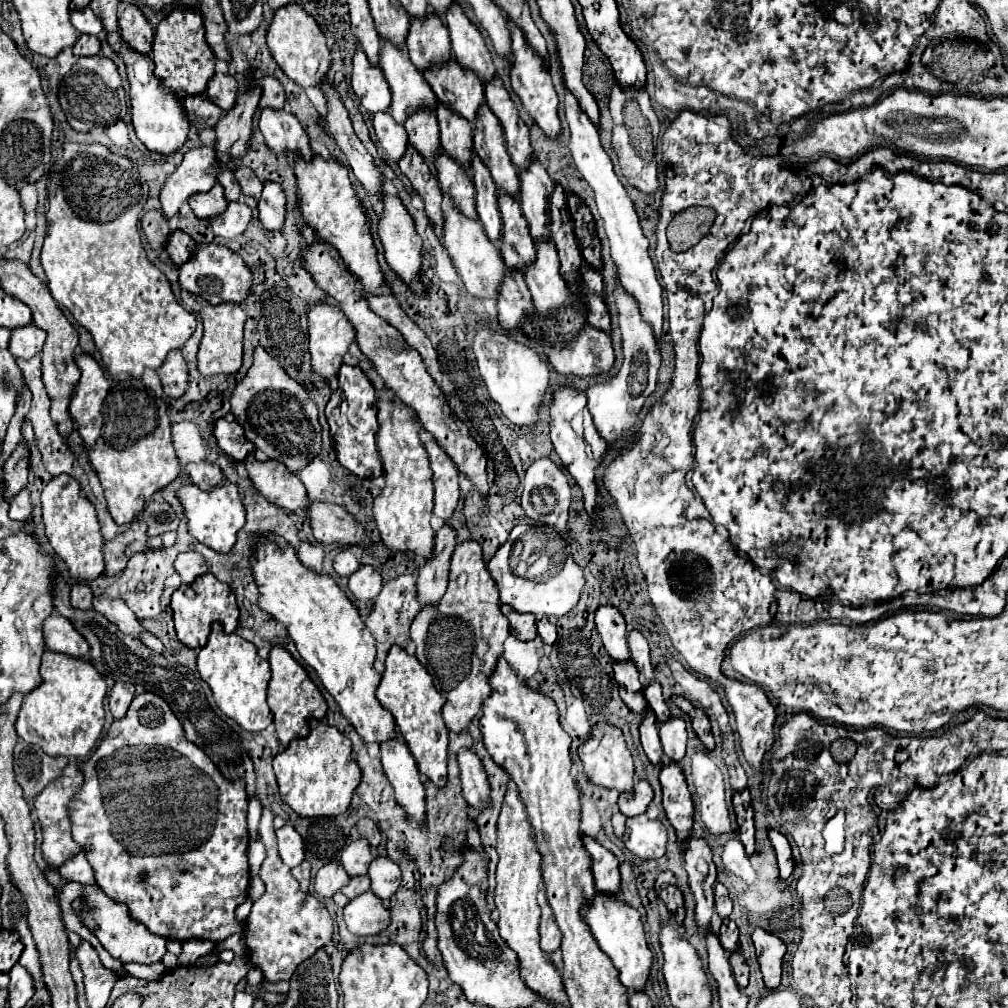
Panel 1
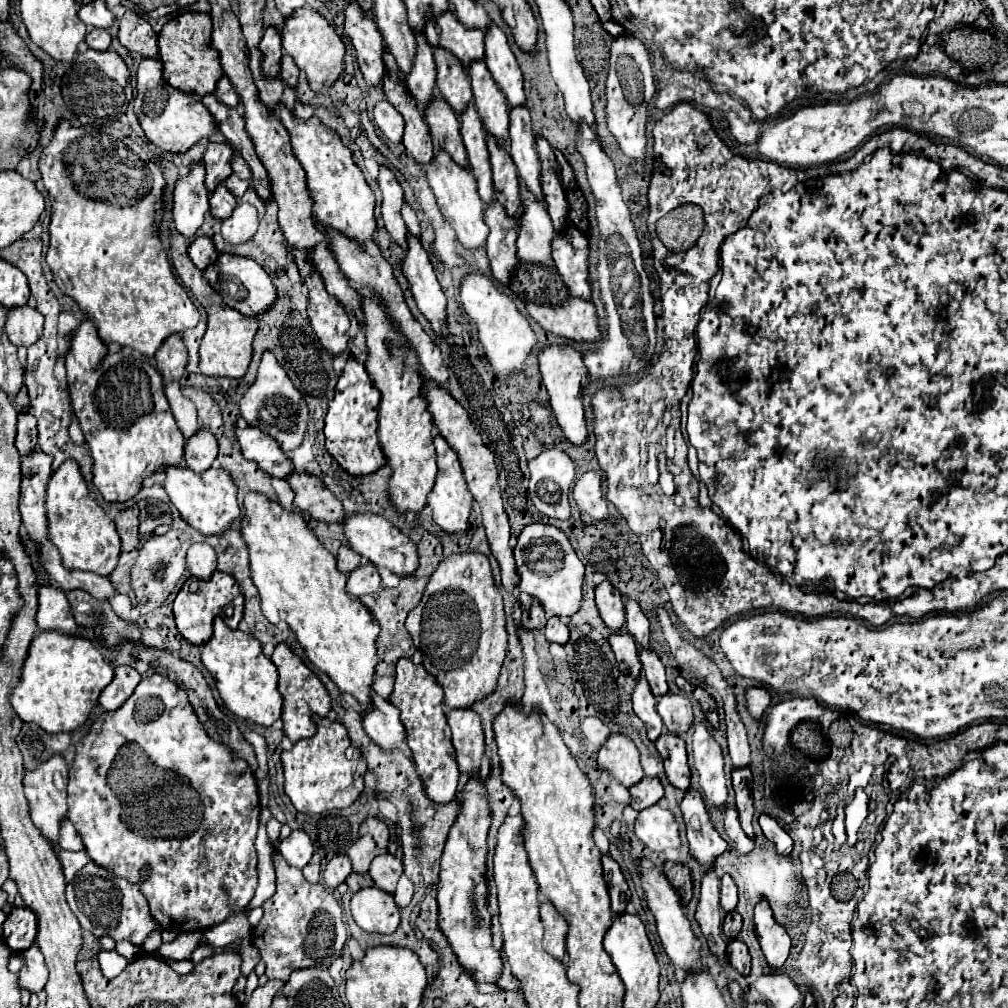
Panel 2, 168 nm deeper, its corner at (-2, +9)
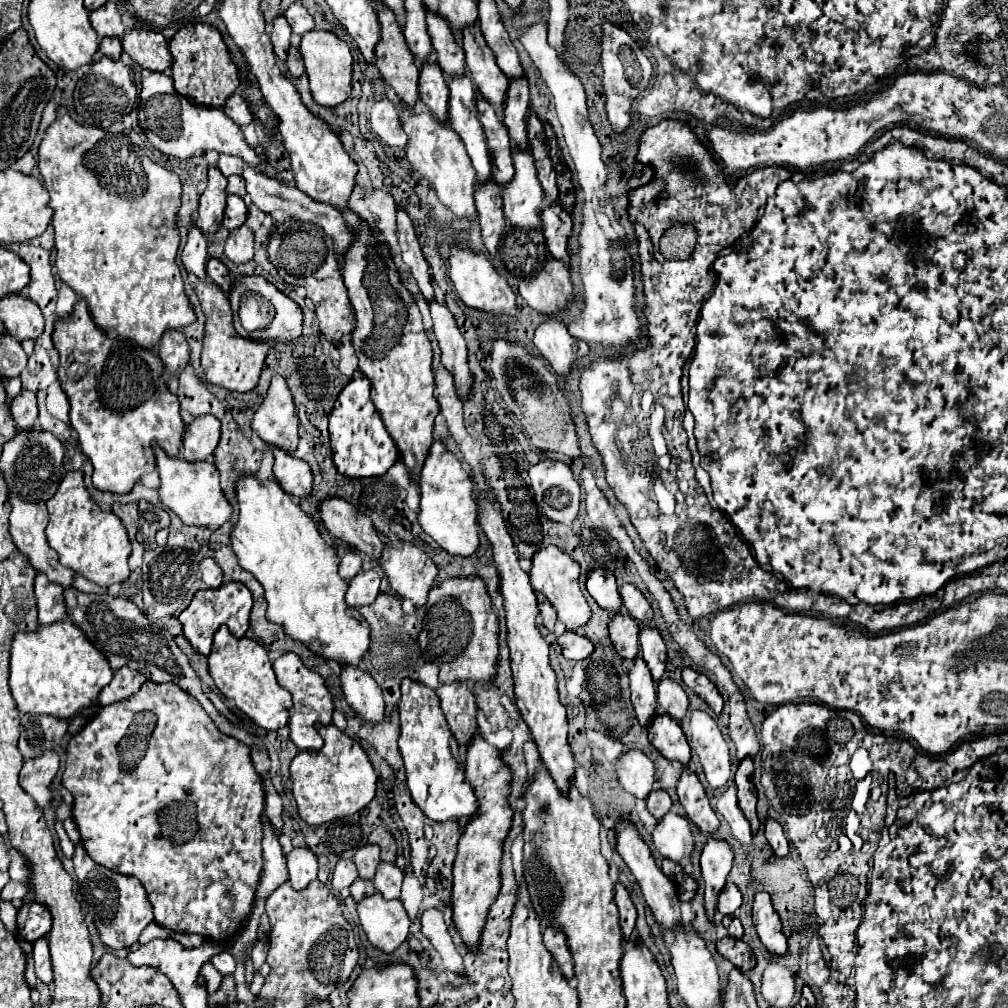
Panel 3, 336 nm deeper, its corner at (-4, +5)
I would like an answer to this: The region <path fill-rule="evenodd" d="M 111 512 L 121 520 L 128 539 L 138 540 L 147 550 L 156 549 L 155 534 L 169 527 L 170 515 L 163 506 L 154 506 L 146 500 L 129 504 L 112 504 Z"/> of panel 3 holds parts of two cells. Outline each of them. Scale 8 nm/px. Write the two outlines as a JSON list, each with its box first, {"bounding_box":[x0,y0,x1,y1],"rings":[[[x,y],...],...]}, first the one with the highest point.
[{"bounding_box":[135,500,170,550],"rings":[[[146,500],[139,501],[138,531],[135,540],[138,540],[147,550],[156,549],[155,534],[159,530],[169,527],[170,515],[163,506],[154,506]]]},{"bounding_box":[111,501,139,541],"rings":[[[139,501],[130,502],[129,504],[112,504],[111,512],[121,520],[121,524],[127,530],[128,539],[134,541],[135,534],[138,531]]]}]

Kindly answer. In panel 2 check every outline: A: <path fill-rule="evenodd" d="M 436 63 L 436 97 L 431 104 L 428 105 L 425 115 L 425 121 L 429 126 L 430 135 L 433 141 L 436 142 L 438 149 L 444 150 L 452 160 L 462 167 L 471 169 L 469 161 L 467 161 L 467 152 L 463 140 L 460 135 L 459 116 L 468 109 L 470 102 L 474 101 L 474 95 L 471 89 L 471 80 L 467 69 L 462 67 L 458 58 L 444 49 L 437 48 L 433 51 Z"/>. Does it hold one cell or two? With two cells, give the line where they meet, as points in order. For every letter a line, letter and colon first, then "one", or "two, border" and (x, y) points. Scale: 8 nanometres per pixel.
A: two, border (436, 95), (443, 99), (458, 117)

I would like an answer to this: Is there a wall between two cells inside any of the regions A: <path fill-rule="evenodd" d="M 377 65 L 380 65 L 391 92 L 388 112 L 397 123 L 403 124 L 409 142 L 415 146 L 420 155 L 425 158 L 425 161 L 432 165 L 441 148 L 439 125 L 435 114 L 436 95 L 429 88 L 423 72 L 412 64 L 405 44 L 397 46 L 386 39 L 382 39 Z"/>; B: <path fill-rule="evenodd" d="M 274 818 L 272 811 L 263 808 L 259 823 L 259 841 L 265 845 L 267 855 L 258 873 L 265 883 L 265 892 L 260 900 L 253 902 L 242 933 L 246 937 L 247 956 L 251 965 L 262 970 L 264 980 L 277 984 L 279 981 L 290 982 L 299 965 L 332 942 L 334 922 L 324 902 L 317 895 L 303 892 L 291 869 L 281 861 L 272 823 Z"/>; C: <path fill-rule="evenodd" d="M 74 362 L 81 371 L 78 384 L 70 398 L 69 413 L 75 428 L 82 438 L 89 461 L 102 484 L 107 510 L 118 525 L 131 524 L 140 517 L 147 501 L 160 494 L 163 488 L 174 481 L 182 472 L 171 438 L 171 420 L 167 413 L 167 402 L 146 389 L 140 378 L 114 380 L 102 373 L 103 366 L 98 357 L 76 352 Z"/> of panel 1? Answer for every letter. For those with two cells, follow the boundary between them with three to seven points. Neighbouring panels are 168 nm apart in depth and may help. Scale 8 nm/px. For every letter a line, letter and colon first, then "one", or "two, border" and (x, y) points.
A: two, border (434, 112), (426, 105), (421, 105), (404, 123)
B: one
C: one

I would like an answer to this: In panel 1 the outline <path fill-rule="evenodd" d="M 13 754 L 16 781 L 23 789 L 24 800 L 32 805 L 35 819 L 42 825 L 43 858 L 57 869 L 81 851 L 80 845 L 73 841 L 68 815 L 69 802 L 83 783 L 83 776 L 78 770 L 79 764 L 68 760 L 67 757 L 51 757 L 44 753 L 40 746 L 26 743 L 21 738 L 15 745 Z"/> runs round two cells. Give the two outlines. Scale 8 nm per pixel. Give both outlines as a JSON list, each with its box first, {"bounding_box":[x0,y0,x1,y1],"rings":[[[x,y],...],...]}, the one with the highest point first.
[{"bounding_box":[13,738,70,805],"rings":[[[21,738],[15,745],[13,754],[16,781],[23,789],[24,800],[30,805],[41,789],[55,781],[70,762],[67,757],[51,757],[40,746],[26,743]]]},{"bounding_box":[32,761,83,869],"rings":[[[70,761],[66,764],[61,775],[55,781],[51,781],[48,786],[44,786],[44,789],[41,789],[40,794],[37,794],[32,804],[33,815],[42,825],[44,839],[41,844],[41,851],[44,855],[43,858],[47,863],[55,866],[56,869],[81,851],[80,845],[73,841],[68,815],[69,802],[76,795],[77,790],[80,790],[83,783],[83,776],[81,776],[78,767],[79,764],[76,761]]]}]

